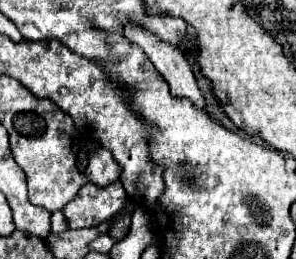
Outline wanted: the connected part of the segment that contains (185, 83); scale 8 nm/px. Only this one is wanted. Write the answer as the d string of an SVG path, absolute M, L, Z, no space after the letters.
M132 24L126 26L124 34L130 42L138 44L144 50L148 60L156 66L160 76L168 82L174 98L190 98L190 102L196 108L200 108L200 110L206 108L204 96L196 84L192 68L190 68L186 56L178 48L174 48L168 42L158 40L154 34L150 34L138 26L132 26Z

